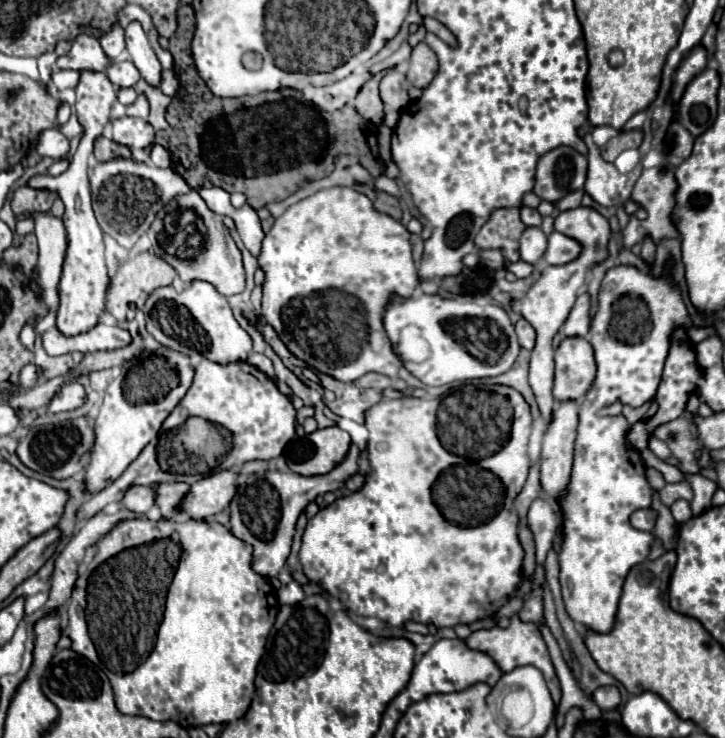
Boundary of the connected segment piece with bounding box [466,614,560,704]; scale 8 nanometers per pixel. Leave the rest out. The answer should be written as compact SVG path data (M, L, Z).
M514 614L510 618L510 626L508 628L500 628L500 626L492 626L488 630L476 630L470 634L470 638L466 640L466 644L472 648L472 650L482 650L486 654L490 654L494 658L494 662L504 670L504 672L510 672L518 666L536 666L544 678L546 678L546 684L552 692L552 698L554 702L558 704L560 702L560 682L558 682L558 676L554 672L554 666L552 666L552 660L550 660L550 654L548 654L548 648L540 636L540 630L538 626L534 624L526 624L518 618L518 614Z

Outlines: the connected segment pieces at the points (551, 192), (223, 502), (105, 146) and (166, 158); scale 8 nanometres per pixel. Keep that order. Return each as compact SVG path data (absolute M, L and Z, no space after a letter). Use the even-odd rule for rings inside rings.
M558 146L538 160L534 194L554 204L564 194L582 188L584 182L586 156L570 146Z
M222 470L198 480L190 486L190 494L182 500L180 510L192 518L204 518L230 506L238 490L238 472Z
M100 138L96 142L94 152L96 152L96 158L100 162L108 162L110 158L132 158L132 152L126 146L120 146L120 144L106 140L106 138Z
M153 145L150 158L158 167L168 168L170 166L170 152L161 145Z

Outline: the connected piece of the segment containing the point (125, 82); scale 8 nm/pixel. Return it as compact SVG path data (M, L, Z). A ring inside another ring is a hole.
M124 60L124 62L112 62L108 68L106 68L106 74L110 78L110 82L114 86L134 86L138 80L140 80L140 72L138 68L130 62L130 60Z

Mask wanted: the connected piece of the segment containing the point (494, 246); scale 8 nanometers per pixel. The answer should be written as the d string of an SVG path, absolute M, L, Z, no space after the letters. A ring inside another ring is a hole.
M520 208L492 210L474 240L476 250L500 250L510 262L518 262L518 240L524 230L526 224L520 220Z

